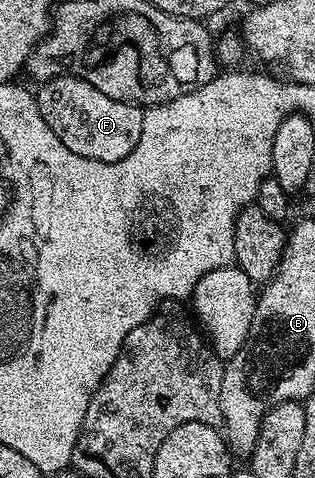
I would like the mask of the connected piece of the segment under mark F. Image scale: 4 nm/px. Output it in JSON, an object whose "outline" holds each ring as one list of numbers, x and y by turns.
{"outline":[[56,75,38,87,41,88,36,88,35,94,39,113,43,113,43,121,51,125,51,133,55,133,71,153,91,157,91,161,114,163,127,157,127,153,139,145,145,113,138,104,115,101,115,97,99,93,95,85,77,75]]}

